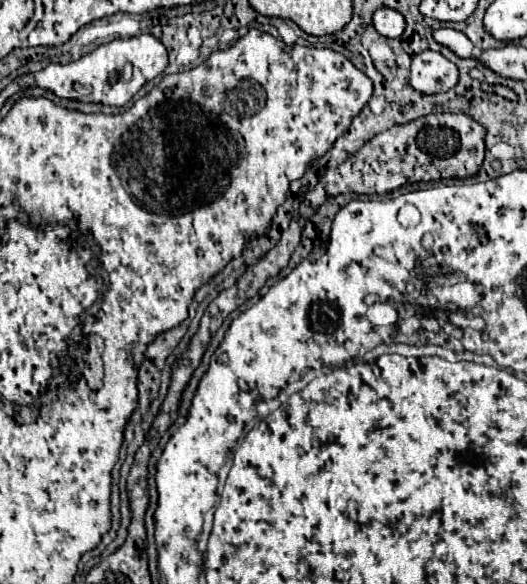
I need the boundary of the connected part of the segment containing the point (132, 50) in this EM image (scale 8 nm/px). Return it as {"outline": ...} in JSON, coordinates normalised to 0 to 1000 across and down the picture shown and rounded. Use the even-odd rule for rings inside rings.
{"outline":[[[264,60],[249,67],[218,67],[184,80],[176,91],[157,94],[150,104],[127,111],[89,111],[82,122],[63,125],[66,146],[104,159],[116,170],[139,170],[154,176],[195,176],[211,183],[233,183],[279,139],[306,128],[317,115],[317,87],[290,60]],[[222,125],[222,142],[207,142],[207,128]]]}

